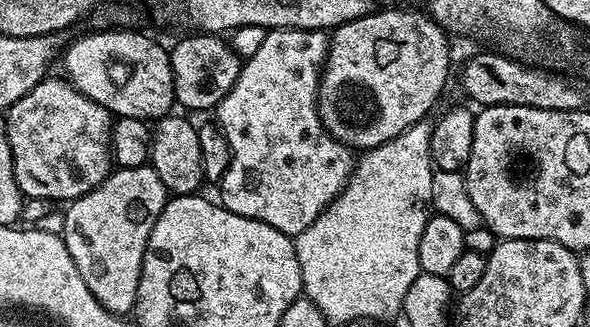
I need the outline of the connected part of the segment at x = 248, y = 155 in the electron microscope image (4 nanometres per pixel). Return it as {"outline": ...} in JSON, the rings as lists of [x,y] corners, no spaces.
{"outline":[[[269,29],[266,40],[262,40],[262,44],[258,44],[258,52],[254,52],[254,56],[247,58],[241,65],[240,75],[234,84],[234,88],[230,88],[230,92],[226,92],[224,99],[214,108],[214,121],[226,136],[228,147],[232,153],[232,159],[228,165],[227,172],[224,174],[224,179],[218,184],[218,190],[220,190],[218,201],[220,205],[225,206],[227,210],[234,212],[238,216],[246,216],[250,220],[270,224],[270,228],[278,228],[278,232],[289,236],[302,233],[306,228],[310,228],[310,224],[314,224],[314,220],[318,220],[321,212],[344,190],[344,185],[348,183],[348,177],[352,175],[354,169],[353,151],[345,146],[344,143],[333,138],[320,119],[320,107],[318,105],[320,72],[324,68],[324,59],[328,56],[329,41],[329,35],[322,30]]]}

